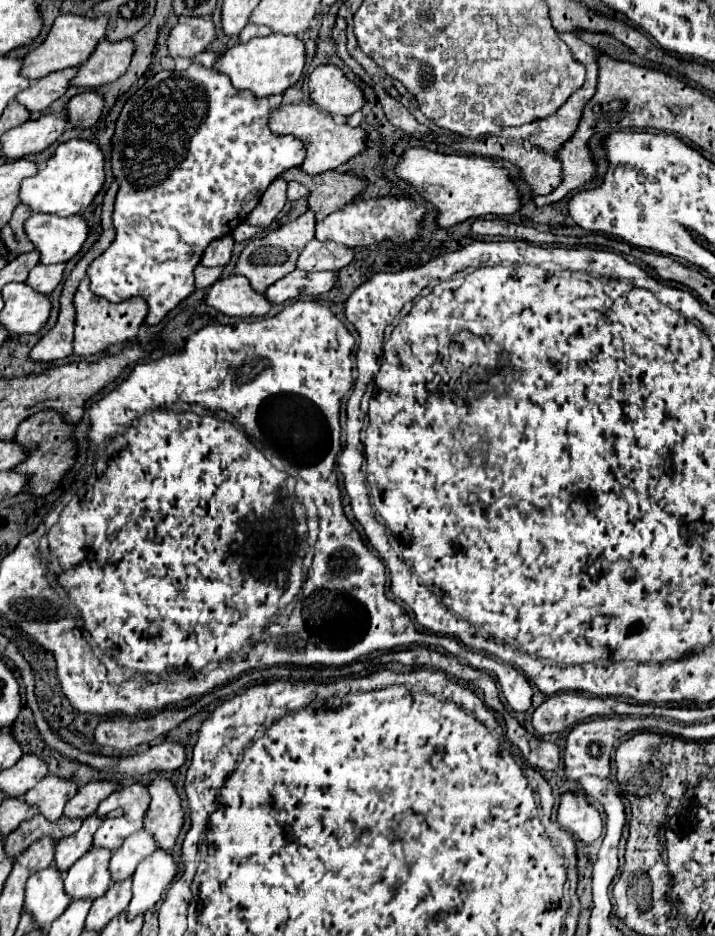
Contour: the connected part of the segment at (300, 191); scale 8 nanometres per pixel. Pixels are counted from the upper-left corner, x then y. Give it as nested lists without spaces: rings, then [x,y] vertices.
[[[290,181],[287,185],[287,200],[300,200],[302,197],[308,197],[309,190],[296,181]]]

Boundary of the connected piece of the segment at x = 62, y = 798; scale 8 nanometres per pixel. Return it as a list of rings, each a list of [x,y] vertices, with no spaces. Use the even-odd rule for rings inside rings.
[[[48,774],[34,788],[30,788],[26,800],[28,804],[36,804],[40,808],[40,814],[54,822],[62,816],[66,802],[76,794],[76,790],[78,790],[76,782]]]

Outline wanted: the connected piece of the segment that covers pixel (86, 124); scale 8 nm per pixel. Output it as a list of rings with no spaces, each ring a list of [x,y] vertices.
[[[86,90],[70,98],[66,112],[74,128],[92,128],[98,122],[102,108],[104,108],[104,96],[98,94],[96,90]]]

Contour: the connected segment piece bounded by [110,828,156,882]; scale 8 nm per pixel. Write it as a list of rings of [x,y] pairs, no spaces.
[[[144,828],[130,834],[124,844],[112,854],[110,860],[110,872],[112,872],[112,880],[120,882],[132,876],[132,872],[136,870],[136,866],[140,864],[140,860],[144,856],[150,856],[156,850],[156,840],[150,832],[146,832]]]

